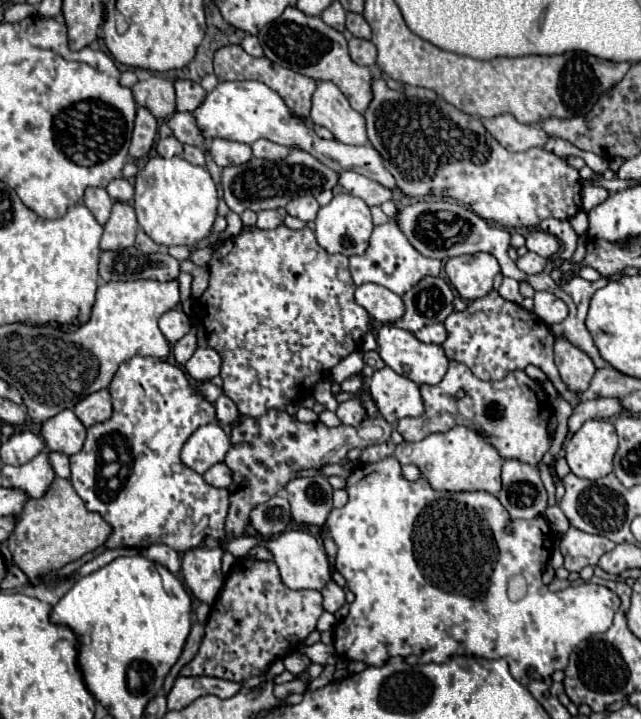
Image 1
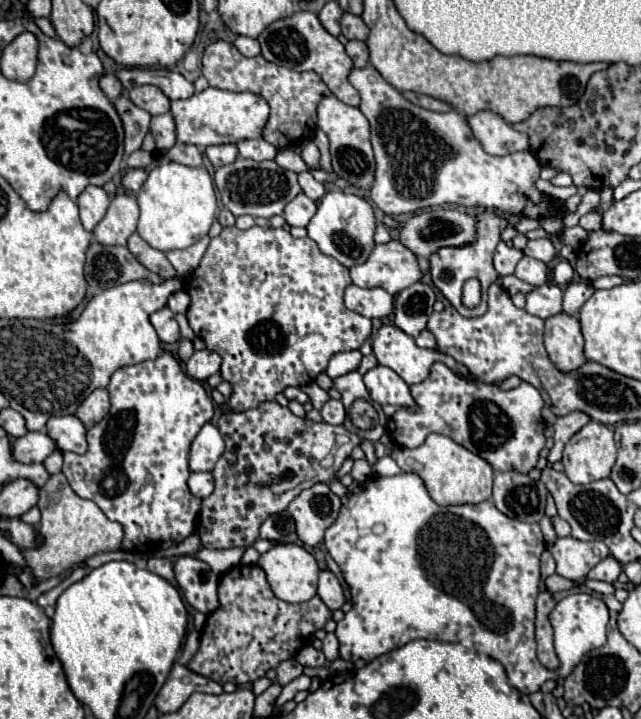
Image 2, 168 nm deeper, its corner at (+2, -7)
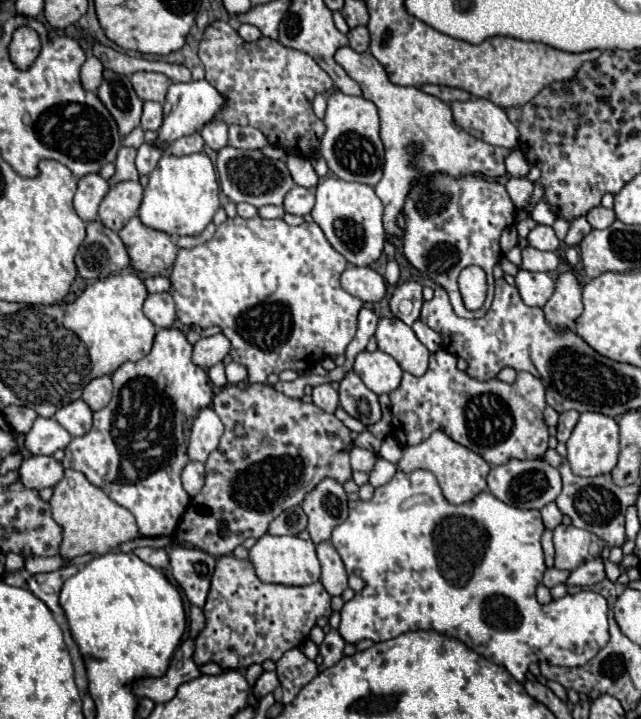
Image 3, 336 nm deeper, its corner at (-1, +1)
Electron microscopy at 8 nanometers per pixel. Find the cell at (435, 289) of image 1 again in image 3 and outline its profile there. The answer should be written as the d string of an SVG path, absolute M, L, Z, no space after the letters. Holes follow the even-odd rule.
M406 281L406 283L400 283L400 285L394 289L392 299L390 299L390 309L392 309L392 313L394 313L398 319L402 319L406 325L412 325L412 323L420 317L420 307L422 307L422 303L424 303L424 299L422 299L422 285L416 283L416 281ZM404 299L412 301L412 311L410 311L408 315L400 313L400 309L398 309L400 301L404 301Z

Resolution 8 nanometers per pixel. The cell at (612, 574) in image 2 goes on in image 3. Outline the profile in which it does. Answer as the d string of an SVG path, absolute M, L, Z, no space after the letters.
M592 559L588 563L582 563L576 571L570 573L570 577L566 579L566 585L572 587L572 585L594 585L594 583L600 583L602 579L606 577L604 573L604 565L602 565L602 559Z

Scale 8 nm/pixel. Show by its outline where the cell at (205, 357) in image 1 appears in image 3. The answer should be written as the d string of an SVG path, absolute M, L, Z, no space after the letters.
M216 333L212 337L202 337L194 345L192 361L202 369L210 369L218 361L222 361L228 353L230 353L230 341L222 333Z

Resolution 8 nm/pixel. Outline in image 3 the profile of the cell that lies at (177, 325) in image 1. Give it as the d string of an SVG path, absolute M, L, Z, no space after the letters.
M150 293L144 301L144 315L156 325L156 327L172 327L176 317L174 299L170 293Z

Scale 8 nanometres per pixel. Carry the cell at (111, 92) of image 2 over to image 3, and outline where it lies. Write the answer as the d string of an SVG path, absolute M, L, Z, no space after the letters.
M88 57L80 69L80 83L86 91L96 91L102 83L102 63L96 57Z

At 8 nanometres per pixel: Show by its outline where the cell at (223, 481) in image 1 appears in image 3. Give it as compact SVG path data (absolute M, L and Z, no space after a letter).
M190 461L182 471L182 485L190 497L198 495L204 487L204 465Z

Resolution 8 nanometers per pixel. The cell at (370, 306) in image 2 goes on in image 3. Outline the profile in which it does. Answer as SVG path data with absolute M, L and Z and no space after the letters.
M348 265L340 275L340 283L344 291L358 297L364 303L376 303L386 295L384 277L372 267L356 267Z

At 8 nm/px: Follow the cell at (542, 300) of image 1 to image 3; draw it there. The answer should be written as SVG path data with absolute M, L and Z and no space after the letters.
M520 269L514 279L522 301L532 307L544 307L554 291L554 281L548 277L548 273Z

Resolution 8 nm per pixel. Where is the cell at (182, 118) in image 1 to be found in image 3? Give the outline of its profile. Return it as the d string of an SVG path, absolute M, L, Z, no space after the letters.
M146 101L144 107L142 107L142 121L140 121L140 127L146 131L158 131L162 125L162 105L160 103L152 103L152 101Z

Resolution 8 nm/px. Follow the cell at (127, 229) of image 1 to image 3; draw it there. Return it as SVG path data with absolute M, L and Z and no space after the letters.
M120 181L110 187L106 197L100 203L98 217L112 229L120 231L132 217L138 215L142 203L142 185L138 181Z

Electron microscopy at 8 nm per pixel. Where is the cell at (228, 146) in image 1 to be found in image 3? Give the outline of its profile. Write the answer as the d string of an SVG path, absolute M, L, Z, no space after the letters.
M214 119L212 123L206 123L202 127L200 135L206 141L206 145L212 147L212 149L216 149L216 151L228 145L228 125L222 123L222 121L216 121Z

